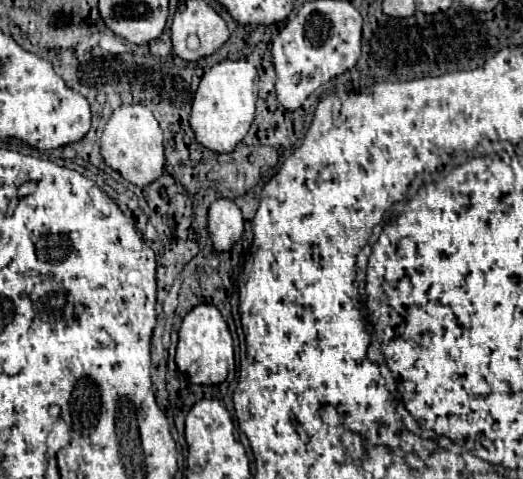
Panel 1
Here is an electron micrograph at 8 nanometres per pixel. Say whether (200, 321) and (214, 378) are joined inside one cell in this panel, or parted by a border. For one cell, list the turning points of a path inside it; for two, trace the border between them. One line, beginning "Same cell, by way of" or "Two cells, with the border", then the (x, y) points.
Same cell, by way of (210, 333)

